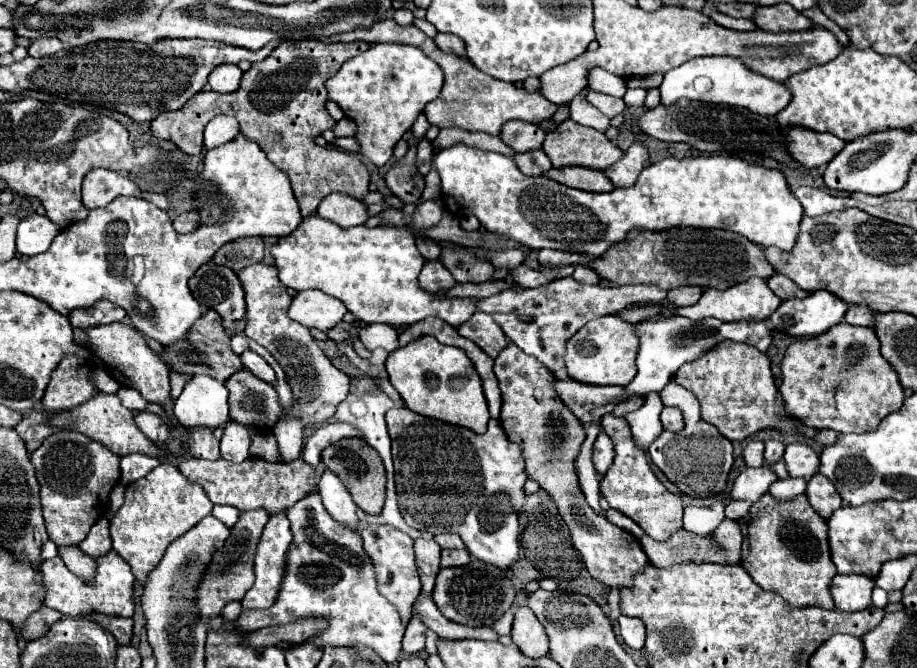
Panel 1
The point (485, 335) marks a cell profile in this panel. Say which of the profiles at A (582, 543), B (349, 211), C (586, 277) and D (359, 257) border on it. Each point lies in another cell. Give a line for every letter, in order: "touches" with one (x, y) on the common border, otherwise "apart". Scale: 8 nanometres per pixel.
A: touches (502, 349)
B: apart
C: apart
D: touches (466, 320)

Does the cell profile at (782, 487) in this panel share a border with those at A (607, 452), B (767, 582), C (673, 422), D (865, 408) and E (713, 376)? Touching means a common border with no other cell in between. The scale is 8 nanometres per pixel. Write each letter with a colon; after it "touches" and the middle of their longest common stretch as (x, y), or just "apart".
A: apart
B: touches (784, 499)
C: apart
D: apart
E: apart

